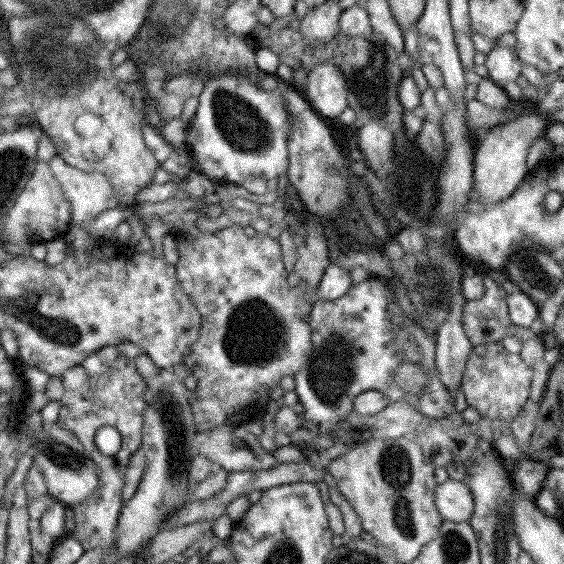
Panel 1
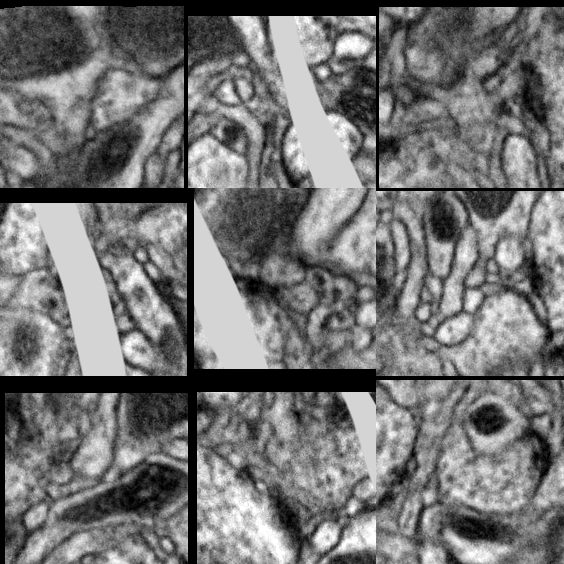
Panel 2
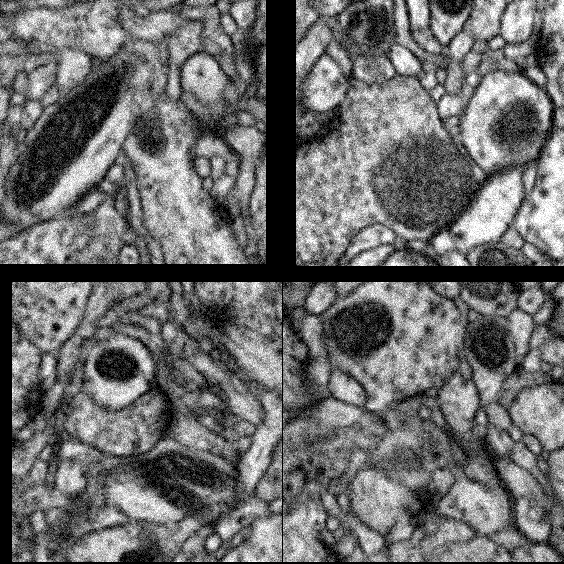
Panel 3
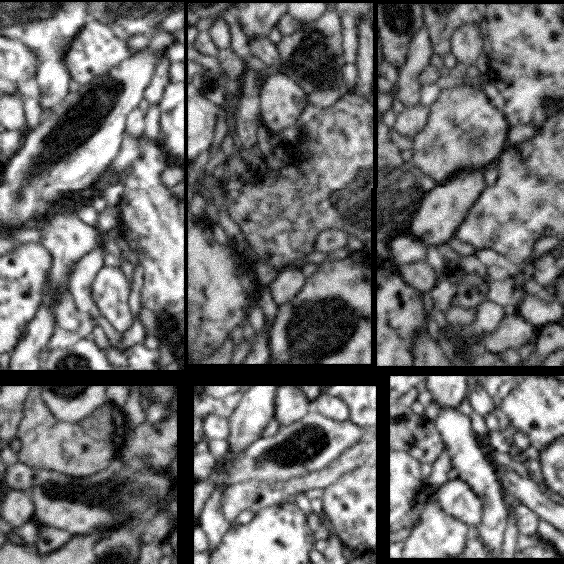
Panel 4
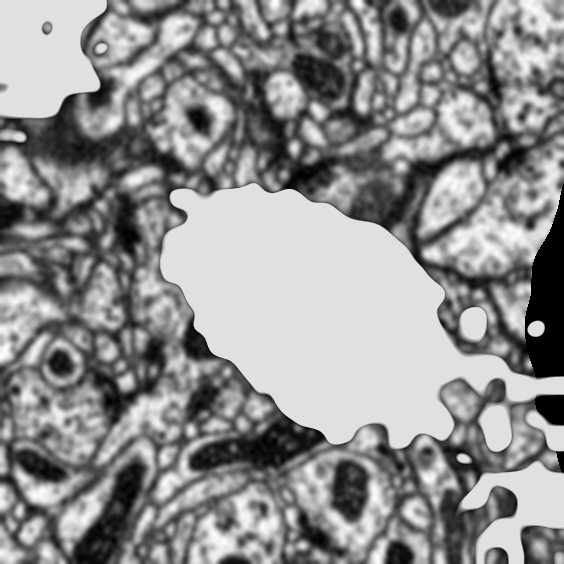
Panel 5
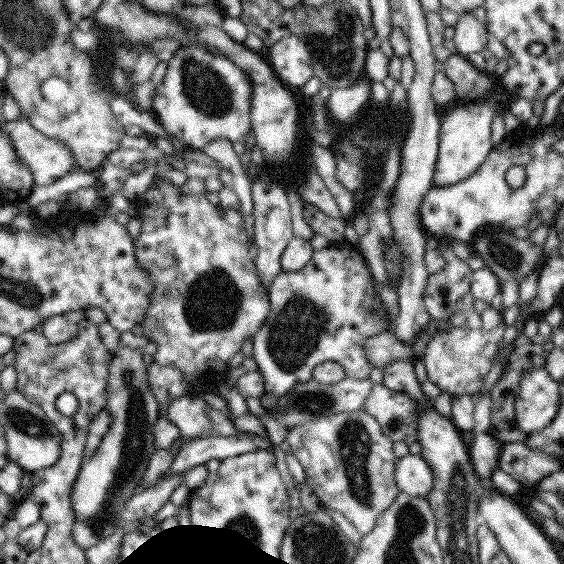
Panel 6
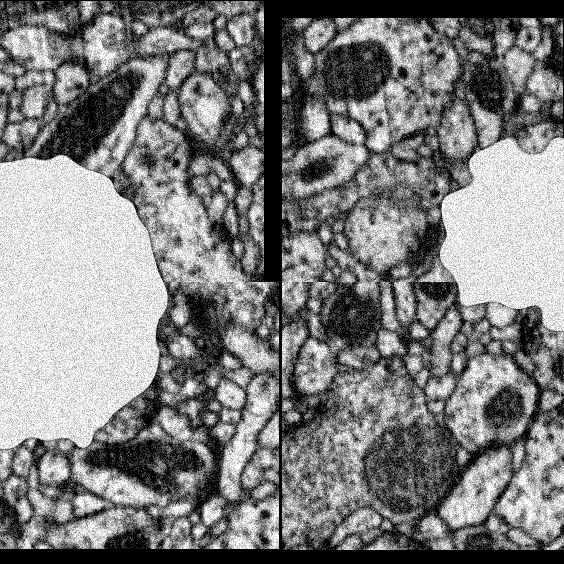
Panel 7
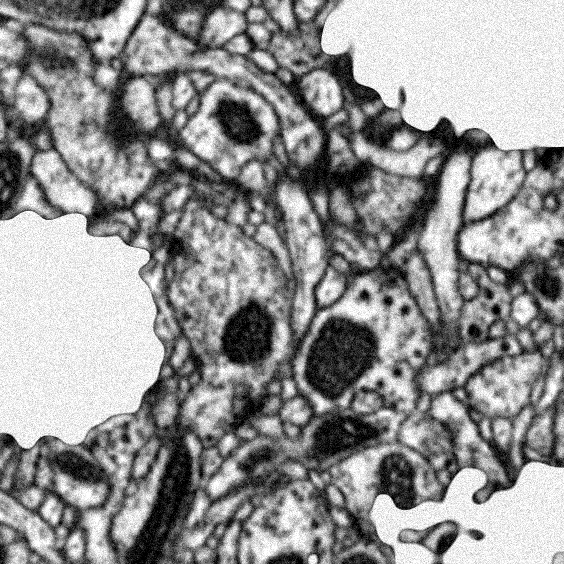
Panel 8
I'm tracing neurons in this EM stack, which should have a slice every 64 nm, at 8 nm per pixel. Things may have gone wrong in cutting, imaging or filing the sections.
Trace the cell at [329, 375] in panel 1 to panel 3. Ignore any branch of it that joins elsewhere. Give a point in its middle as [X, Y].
[397, 337]

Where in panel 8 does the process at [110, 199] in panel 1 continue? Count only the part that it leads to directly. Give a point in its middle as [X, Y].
[62, 191]

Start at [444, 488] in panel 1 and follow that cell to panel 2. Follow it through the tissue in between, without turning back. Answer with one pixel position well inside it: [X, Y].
[134, 347]

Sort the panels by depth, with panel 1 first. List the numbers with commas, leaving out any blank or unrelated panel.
1, 6, 8, 5, 2, 4, 7, 3

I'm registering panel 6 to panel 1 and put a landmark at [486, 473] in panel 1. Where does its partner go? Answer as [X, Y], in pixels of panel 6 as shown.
[444, 446]

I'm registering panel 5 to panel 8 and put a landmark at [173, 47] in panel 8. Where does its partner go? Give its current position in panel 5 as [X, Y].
[139, 44]

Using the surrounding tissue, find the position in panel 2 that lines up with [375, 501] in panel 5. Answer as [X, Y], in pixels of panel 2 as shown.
[52, 355]

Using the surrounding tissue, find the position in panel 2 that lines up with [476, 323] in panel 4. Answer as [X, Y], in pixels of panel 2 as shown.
[347, 345]

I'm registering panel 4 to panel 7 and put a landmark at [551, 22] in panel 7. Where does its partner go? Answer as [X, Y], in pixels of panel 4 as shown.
[523, 273]

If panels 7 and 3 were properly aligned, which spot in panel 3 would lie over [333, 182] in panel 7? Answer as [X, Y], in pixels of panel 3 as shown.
[335, 444]

